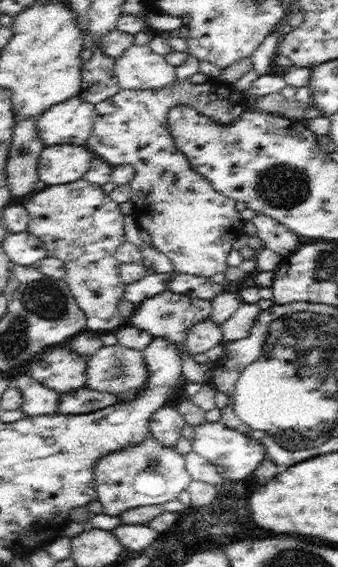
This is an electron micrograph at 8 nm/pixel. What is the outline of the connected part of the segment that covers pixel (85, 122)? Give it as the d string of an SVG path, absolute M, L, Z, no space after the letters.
M79 96L55 105L38 122L47 146L87 145L94 133L98 105Z

